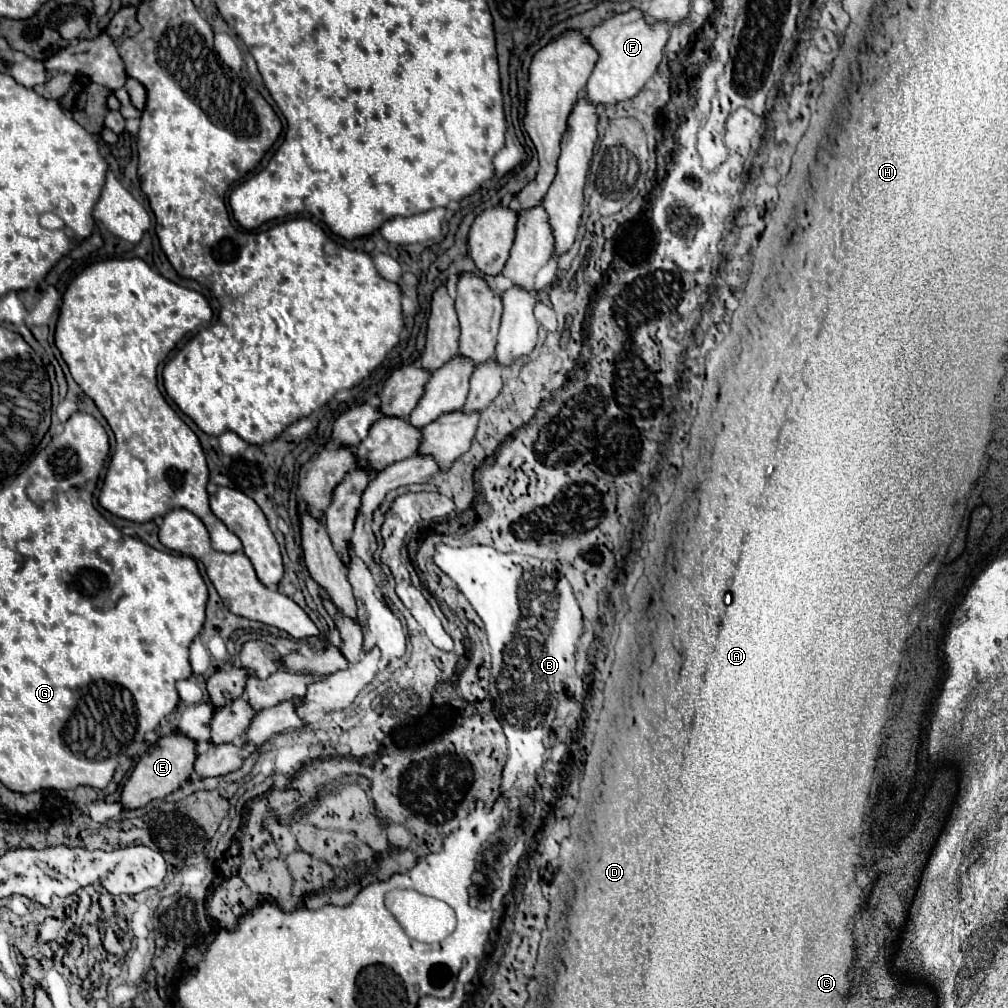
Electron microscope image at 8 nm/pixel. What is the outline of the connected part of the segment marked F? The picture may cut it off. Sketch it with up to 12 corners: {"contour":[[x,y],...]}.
{"contour":[[643,9],[591,29],[599,61],[587,81],[597,105],[635,97],[657,71],[669,25]]}

